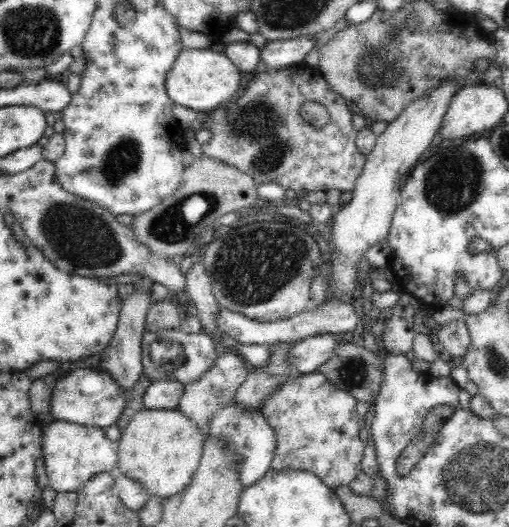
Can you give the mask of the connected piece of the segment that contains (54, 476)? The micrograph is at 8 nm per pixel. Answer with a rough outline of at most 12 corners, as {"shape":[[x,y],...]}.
{"shape":[[39,426],[49,487],[75,493],[117,464],[102,428]]}

